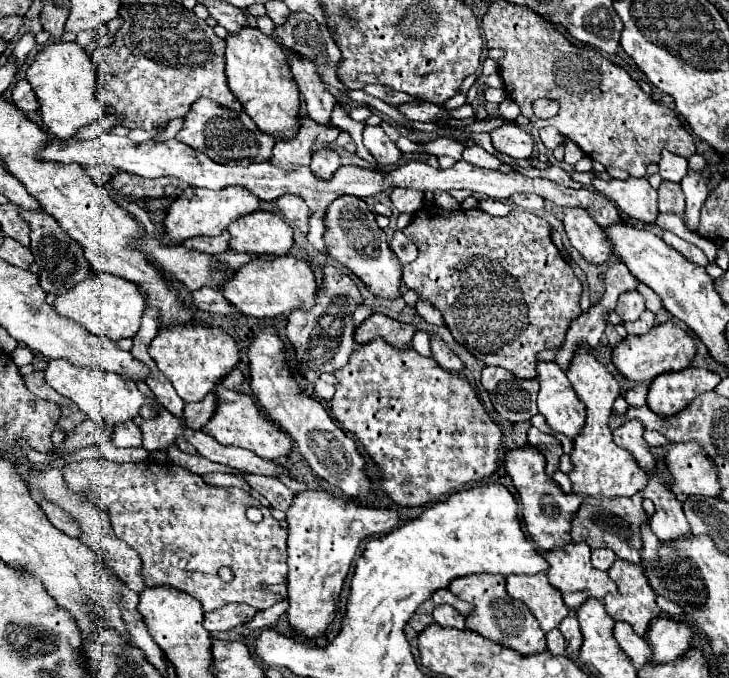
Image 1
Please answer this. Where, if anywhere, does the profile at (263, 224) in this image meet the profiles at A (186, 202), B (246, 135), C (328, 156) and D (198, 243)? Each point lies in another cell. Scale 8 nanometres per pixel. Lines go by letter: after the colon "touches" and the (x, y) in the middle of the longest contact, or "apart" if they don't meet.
A: touches (242, 215)
B: apart
C: apart
D: touches (229, 237)

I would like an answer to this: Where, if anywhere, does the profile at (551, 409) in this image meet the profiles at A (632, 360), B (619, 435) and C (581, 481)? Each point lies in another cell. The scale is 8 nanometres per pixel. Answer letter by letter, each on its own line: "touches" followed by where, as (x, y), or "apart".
A: apart
B: apart
C: touches (580, 400)

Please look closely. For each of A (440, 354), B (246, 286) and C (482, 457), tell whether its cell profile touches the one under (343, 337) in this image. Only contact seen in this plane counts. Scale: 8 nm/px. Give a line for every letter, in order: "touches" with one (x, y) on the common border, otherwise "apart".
A: apart
B: touches (302, 307)
C: touches (348, 360)

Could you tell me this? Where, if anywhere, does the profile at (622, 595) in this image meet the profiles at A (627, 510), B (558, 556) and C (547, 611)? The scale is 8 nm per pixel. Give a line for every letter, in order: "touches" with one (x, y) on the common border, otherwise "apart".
A: touches (628, 561)
B: touches (614, 584)
C: apart

